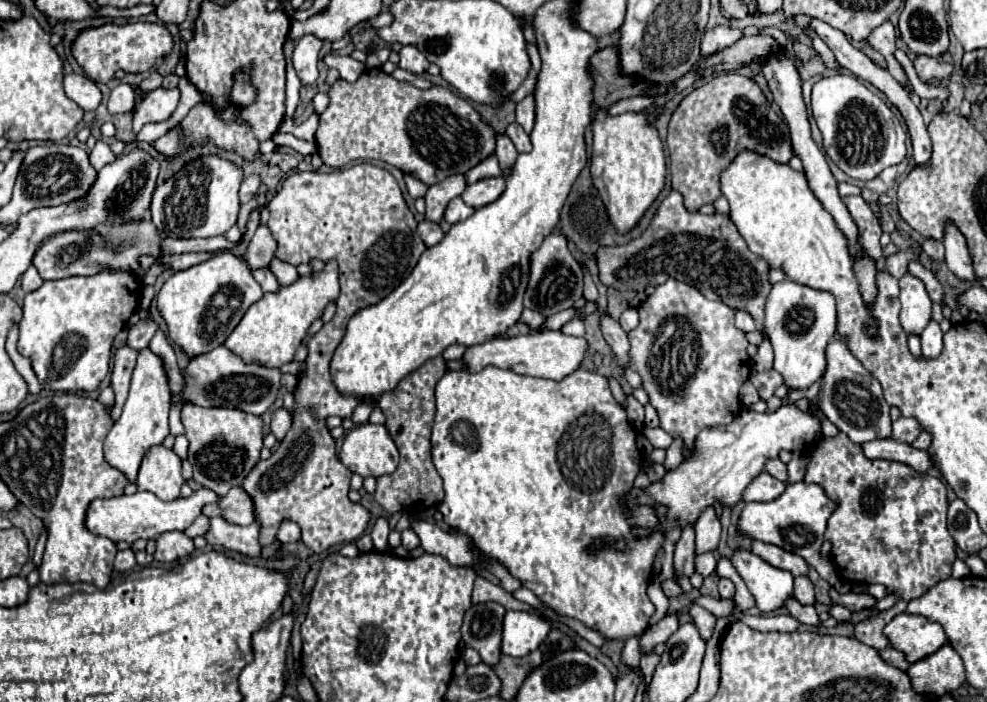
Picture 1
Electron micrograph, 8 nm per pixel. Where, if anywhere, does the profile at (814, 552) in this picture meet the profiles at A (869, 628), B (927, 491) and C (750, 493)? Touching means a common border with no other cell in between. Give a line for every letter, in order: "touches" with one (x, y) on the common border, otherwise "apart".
A: apart
B: touches (828, 498)
C: touches (769, 500)

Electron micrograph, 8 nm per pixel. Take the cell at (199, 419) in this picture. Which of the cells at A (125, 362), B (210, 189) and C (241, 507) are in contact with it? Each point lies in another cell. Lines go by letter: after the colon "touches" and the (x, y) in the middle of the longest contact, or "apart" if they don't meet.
A: apart
B: apart
C: touches (229, 490)

